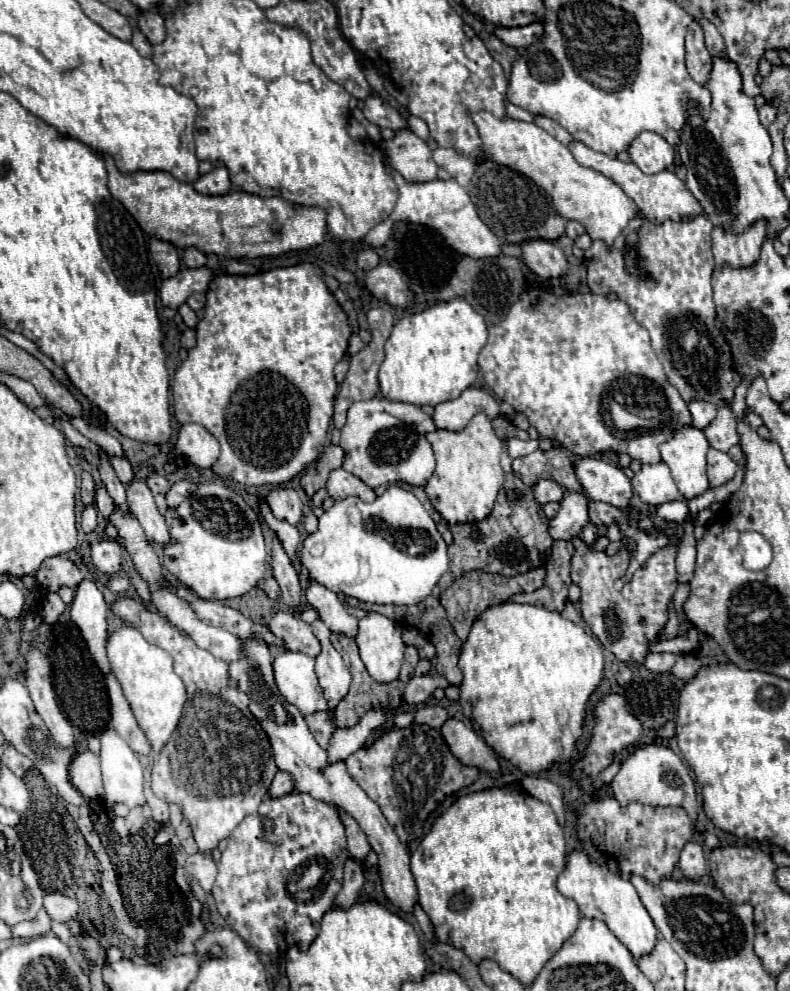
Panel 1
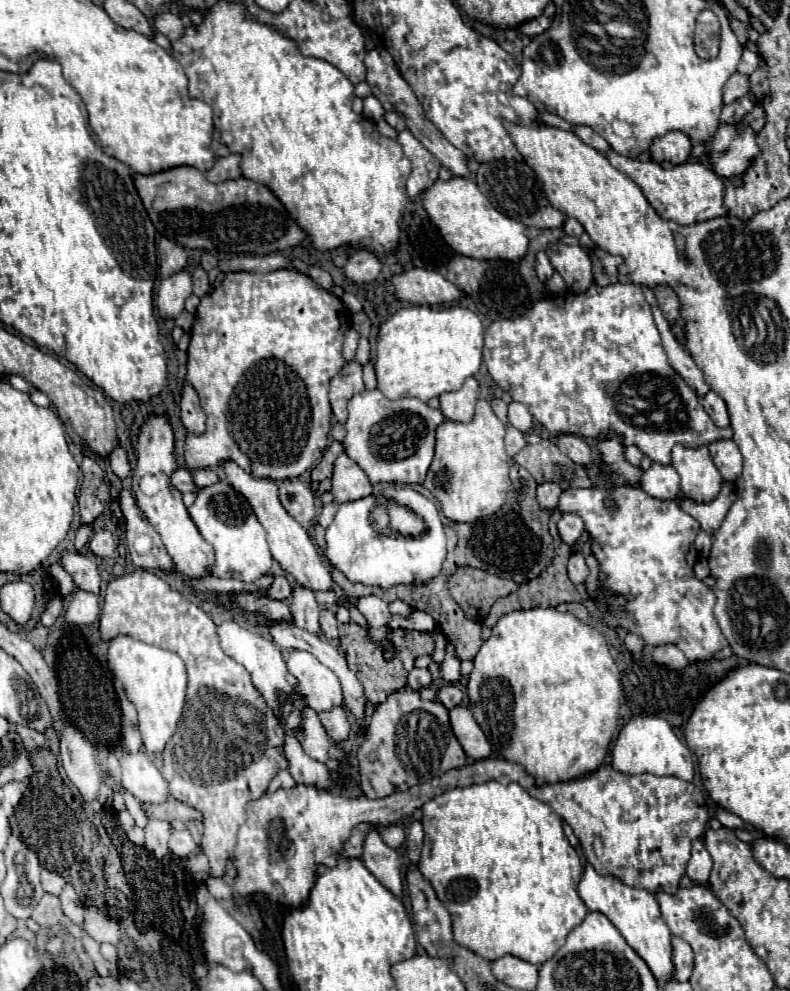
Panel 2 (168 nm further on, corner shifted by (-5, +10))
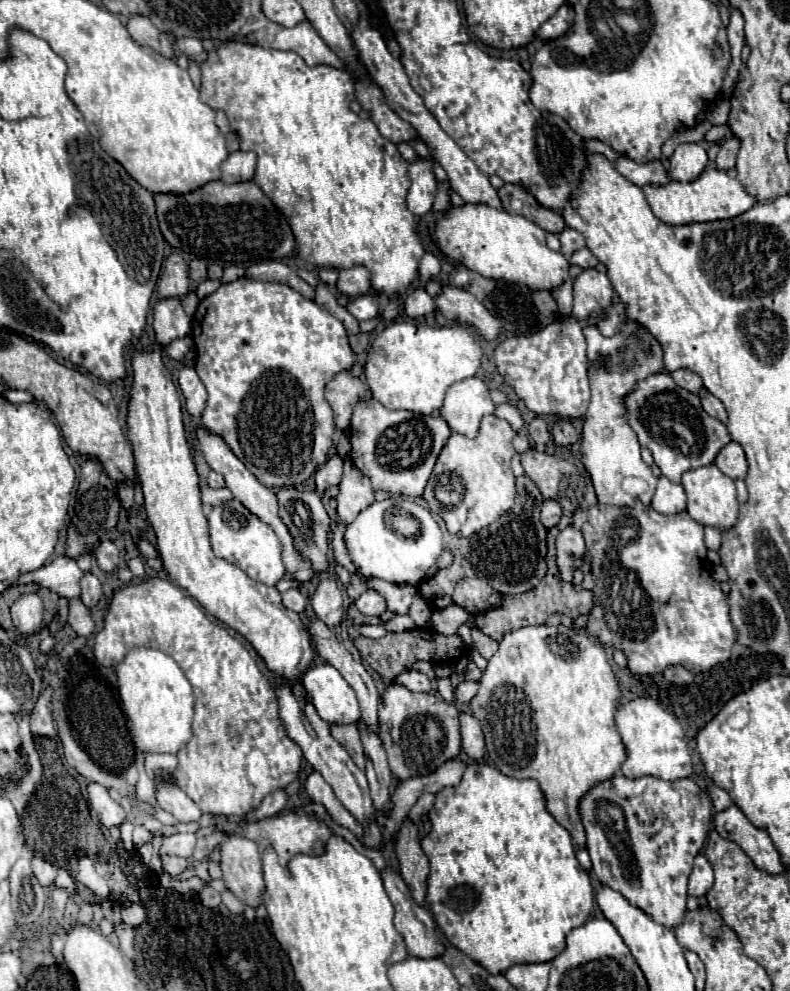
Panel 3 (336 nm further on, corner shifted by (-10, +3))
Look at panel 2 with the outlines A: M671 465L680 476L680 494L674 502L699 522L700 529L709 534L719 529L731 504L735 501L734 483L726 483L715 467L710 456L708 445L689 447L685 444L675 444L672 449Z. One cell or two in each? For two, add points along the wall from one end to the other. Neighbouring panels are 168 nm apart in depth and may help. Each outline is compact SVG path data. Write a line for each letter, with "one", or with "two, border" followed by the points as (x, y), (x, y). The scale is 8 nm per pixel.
A: two, border (725, 482), (716, 496), (708, 501), (697, 501), (681, 492)

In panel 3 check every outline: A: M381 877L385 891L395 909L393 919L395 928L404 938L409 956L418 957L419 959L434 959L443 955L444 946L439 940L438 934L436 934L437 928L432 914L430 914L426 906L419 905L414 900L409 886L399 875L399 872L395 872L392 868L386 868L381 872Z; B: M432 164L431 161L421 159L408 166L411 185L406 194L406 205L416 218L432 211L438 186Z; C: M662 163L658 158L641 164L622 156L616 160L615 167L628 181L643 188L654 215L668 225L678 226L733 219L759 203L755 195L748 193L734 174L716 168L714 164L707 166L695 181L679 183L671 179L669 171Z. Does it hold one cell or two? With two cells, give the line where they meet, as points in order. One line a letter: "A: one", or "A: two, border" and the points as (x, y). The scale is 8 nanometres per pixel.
A: one
B: one
C: two, border (672, 180), (665, 184), (647, 184), (642, 187)

